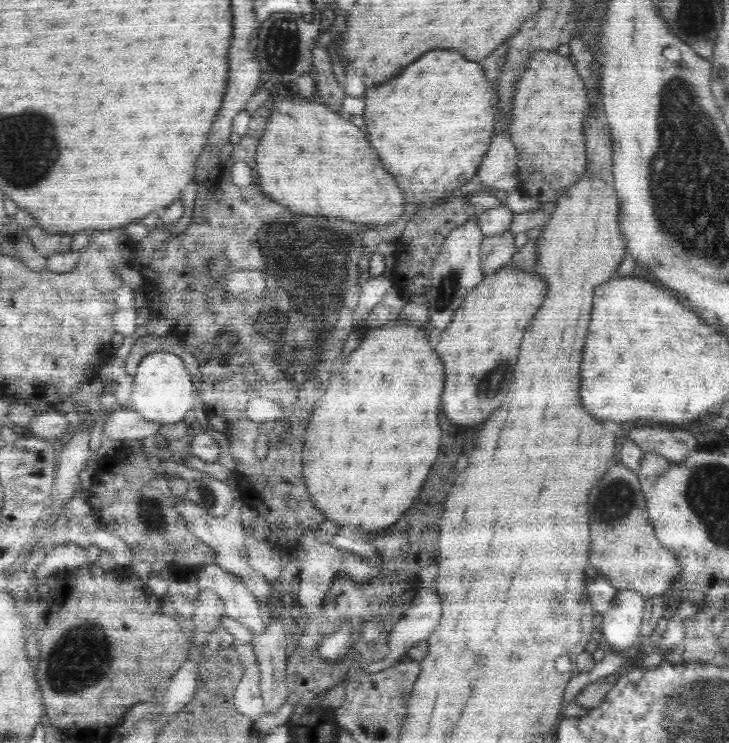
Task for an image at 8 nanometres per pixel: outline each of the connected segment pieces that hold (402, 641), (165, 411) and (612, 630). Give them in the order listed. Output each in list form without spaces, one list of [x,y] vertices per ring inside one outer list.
[[[418,590],[416,598],[410,603],[406,616],[396,622],[388,636],[388,654],[376,664],[378,670],[392,666],[396,660],[403,659],[410,648],[418,646],[421,640],[428,639],[430,632],[440,622],[440,597],[432,590]]]
[[[153,352],[142,358],[133,376],[131,408],[136,409],[142,418],[162,425],[180,422],[186,412],[192,408],[194,389],[192,378],[177,354]]]
[[[632,589],[617,591],[610,608],[602,614],[602,629],[598,635],[608,651],[620,654],[634,651],[635,643],[641,640],[645,599]]]

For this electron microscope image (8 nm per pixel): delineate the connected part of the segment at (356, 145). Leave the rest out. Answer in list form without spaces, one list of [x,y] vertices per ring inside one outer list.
[[[298,94],[289,99],[276,100],[267,107],[271,110],[270,116],[255,154],[256,175],[263,194],[287,206],[292,212],[308,216],[340,216],[367,226],[388,225],[399,218],[406,204],[404,193],[384,166],[376,162],[376,152],[370,148],[364,132],[354,126],[351,117],[332,111],[324,104],[300,98]]]

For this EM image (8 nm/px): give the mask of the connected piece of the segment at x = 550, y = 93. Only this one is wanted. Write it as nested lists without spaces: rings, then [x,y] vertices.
[[[534,50],[530,54],[530,66],[526,66],[526,72],[516,84],[512,106],[510,130],[518,154],[520,186],[526,196],[538,202],[555,202],[566,186],[578,180],[586,168],[582,124],[588,98],[584,82],[578,78],[578,72],[568,58],[548,50]]]

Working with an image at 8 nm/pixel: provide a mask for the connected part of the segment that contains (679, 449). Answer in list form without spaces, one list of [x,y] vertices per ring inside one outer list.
[[[634,428],[630,430],[630,438],[642,446],[644,450],[664,455],[668,461],[679,463],[684,460],[696,446],[700,448],[696,436],[688,431],[670,431],[665,428]]]

